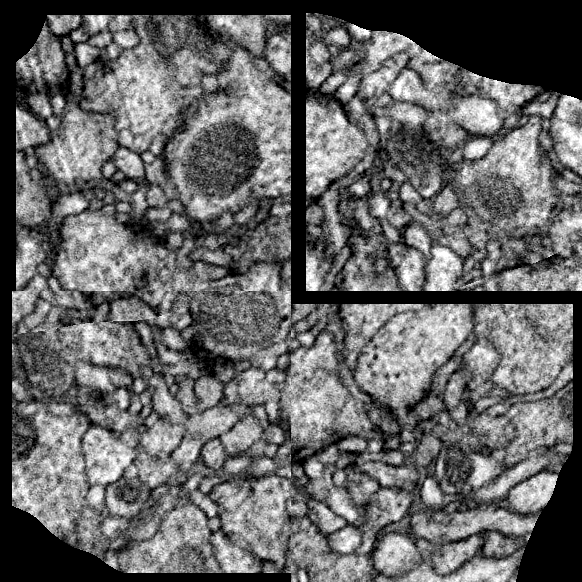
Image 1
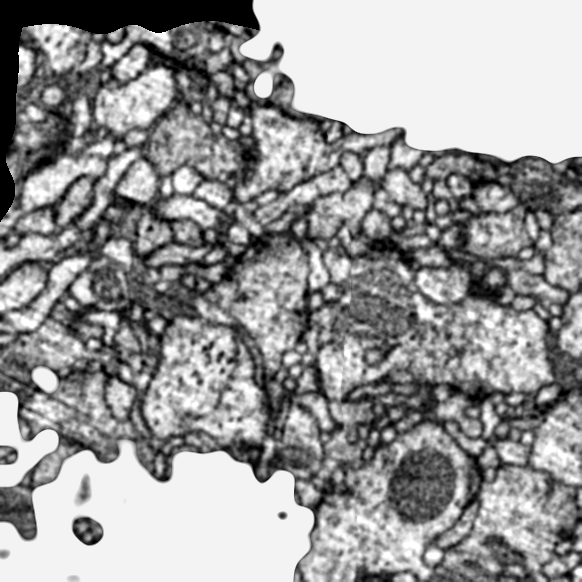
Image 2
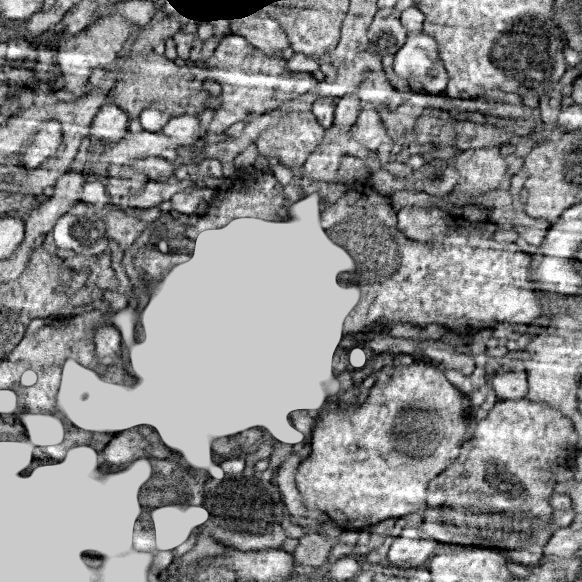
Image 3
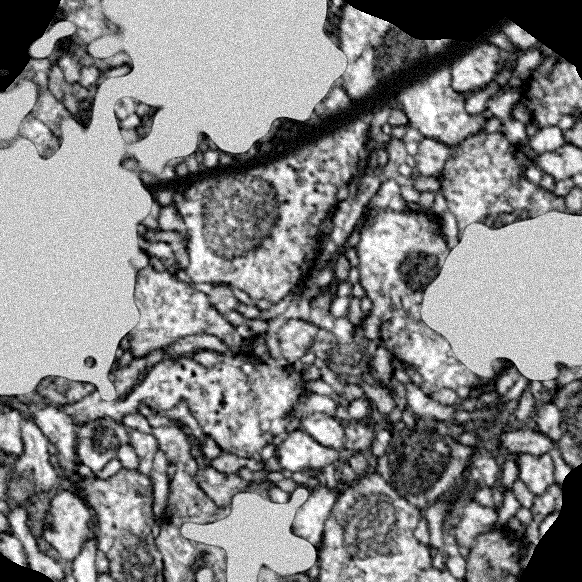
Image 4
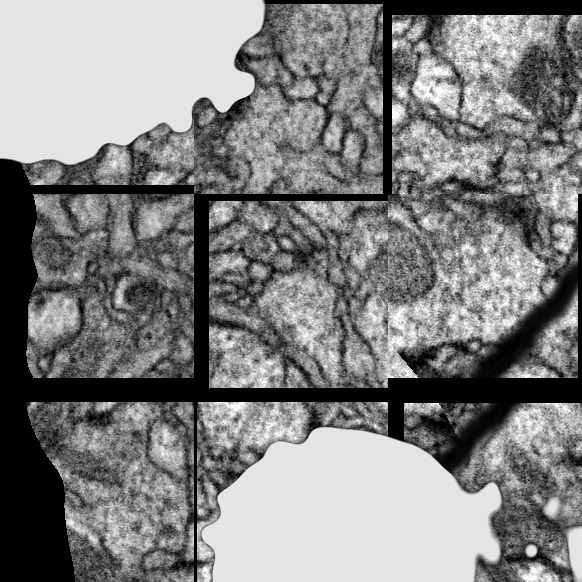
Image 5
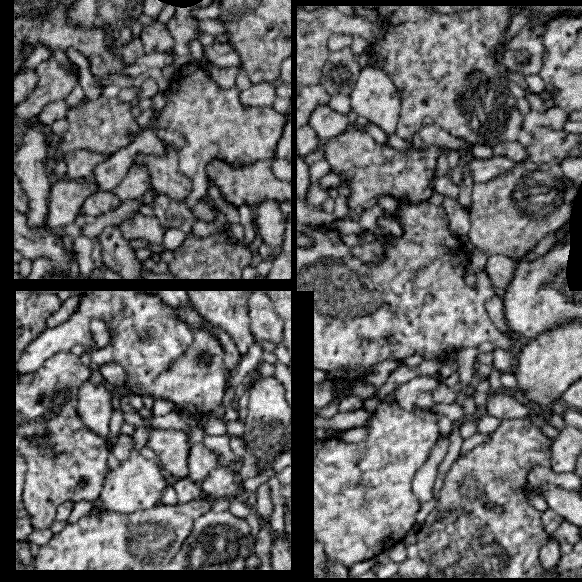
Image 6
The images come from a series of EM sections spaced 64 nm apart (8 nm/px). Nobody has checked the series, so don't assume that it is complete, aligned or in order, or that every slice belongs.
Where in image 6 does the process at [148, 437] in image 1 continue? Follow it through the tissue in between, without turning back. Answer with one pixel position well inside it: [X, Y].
[328, 125]

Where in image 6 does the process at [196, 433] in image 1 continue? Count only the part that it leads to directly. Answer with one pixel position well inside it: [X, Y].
[272, 223]

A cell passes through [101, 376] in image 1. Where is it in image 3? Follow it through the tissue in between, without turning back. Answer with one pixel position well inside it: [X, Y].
[469, 136]

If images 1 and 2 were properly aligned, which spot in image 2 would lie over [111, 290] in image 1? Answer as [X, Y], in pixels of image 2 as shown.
[486, 326]

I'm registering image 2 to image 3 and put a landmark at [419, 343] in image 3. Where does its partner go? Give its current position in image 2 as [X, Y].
[428, 401]

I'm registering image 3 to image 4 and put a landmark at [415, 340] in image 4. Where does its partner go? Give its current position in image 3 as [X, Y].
[335, 442]

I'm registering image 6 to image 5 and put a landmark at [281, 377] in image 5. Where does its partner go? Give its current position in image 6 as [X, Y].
[191, 341]

